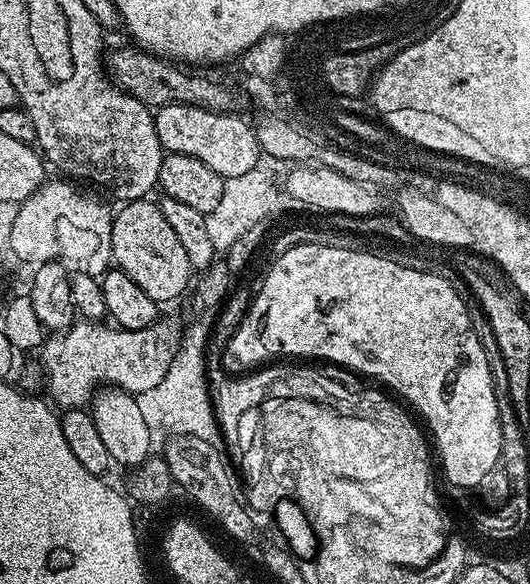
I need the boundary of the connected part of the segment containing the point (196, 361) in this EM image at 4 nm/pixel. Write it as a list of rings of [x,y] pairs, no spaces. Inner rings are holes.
[[[189,329],[184,333],[184,340],[179,344],[178,353],[172,359],[172,367],[168,367],[168,375],[152,387],[152,391],[137,394],[140,415],[144,415],[144,423],[148,423],[151,434],[163,433],[166,439],[178,436],[196,436],[213,445],[218,450],[227,448],[218,423],[212,390],[206,380],[206,353],[208,350],[208,333],[205,329]]]

